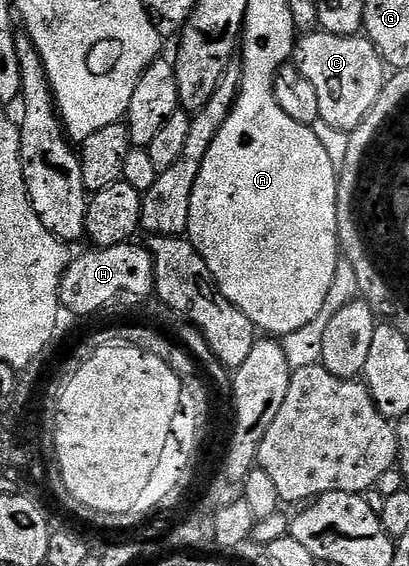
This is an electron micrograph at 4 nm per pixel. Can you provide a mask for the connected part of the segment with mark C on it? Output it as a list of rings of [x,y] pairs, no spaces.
[[[304,32],[295,42],[293,64],[316,92],[319,119],[344,131],[358,127],[385,82],[382,56],[366,35]]]

